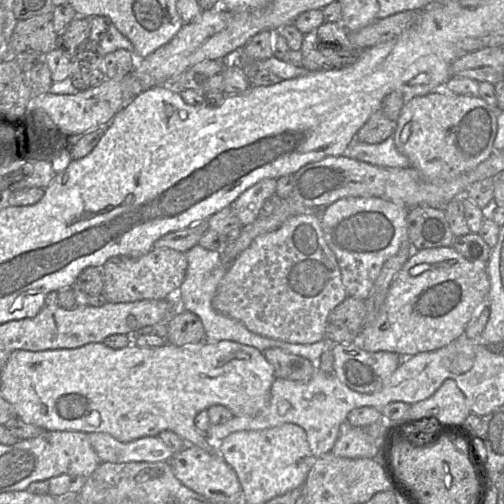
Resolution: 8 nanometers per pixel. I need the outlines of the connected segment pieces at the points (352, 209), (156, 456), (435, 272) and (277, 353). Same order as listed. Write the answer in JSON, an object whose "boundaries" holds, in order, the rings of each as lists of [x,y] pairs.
{"boundaries":[[[[379,197],[343,198],[322,209],[319,217],[321,228],[329,248],[335,255],[348,297],[365,300],[369,296],[383,264],[398,252],[404,242],[409,241],[407,232],[408,210],[410,209],[405,209]]],[[[87,433],[90,444],[101,462],[167,462],[174,453],[159,436],[149,436],[131,442],[121,442],[108,433]]],[[[451,246],[415,250],[396,274],[375,320],[352,343],[368,352],[393,352],[402,358],[437,350],[464,335],[489,290],[486,263],[471,262]]],[[[278,348],[266,349],[263,351],[263,355],[273,366],[275,378],[307,383],[316,370],[316,363]]]]}

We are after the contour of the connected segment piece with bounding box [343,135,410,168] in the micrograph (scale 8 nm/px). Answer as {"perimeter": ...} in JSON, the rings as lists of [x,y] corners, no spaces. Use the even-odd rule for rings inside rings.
{"perimeter":[[[393,135],[378,144],[363,143],[354,139],[343,155],[378,167],[410,167],[409,159],[398,151]]]}

